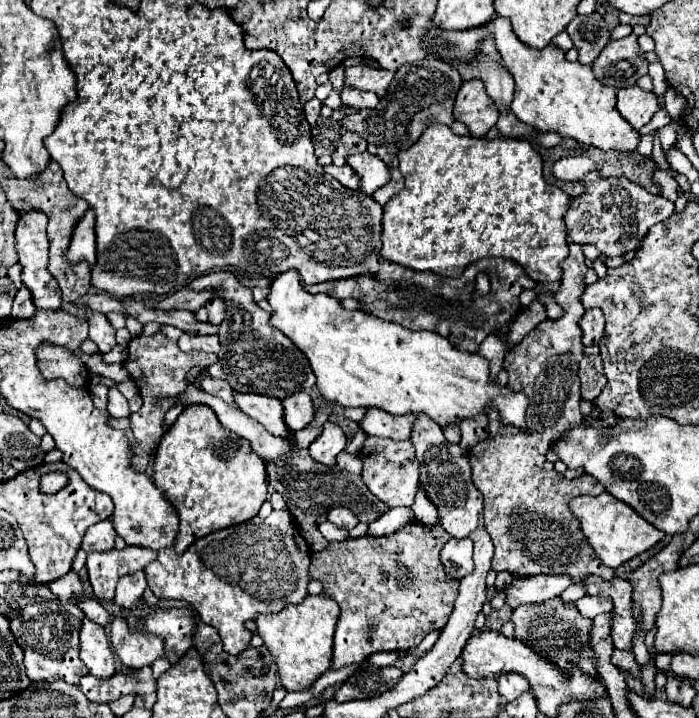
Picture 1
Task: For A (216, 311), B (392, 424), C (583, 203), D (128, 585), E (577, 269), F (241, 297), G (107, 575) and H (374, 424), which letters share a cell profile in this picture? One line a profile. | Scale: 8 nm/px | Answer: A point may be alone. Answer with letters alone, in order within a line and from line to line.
A
B H
C
D
E
F
G

